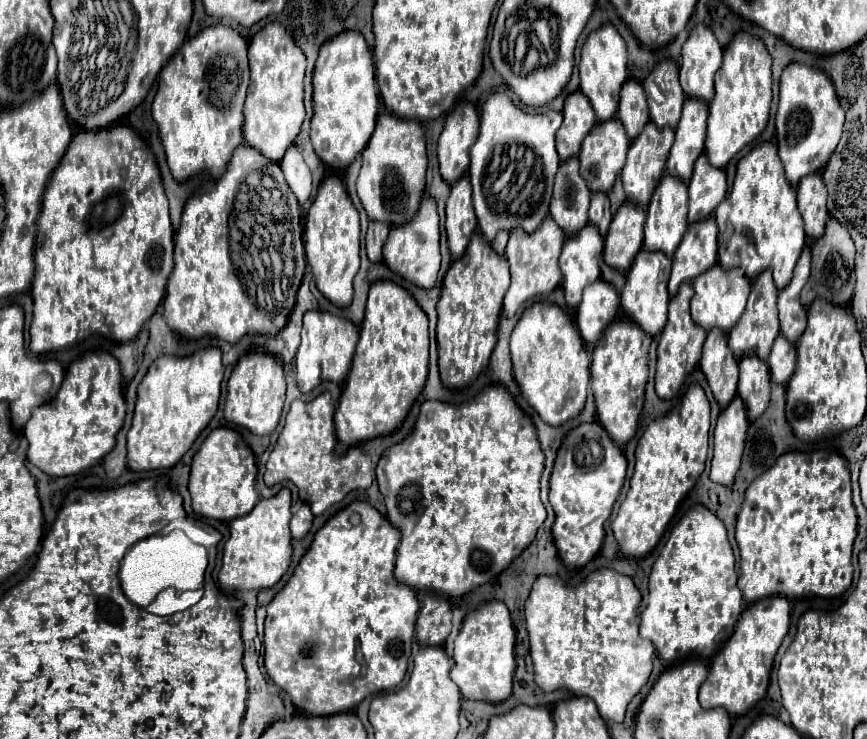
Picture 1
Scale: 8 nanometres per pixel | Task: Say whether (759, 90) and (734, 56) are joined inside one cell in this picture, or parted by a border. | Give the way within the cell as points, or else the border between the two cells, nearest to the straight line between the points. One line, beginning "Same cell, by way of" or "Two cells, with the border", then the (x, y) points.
Same cell, by way of (765, 88), (758, 56)

